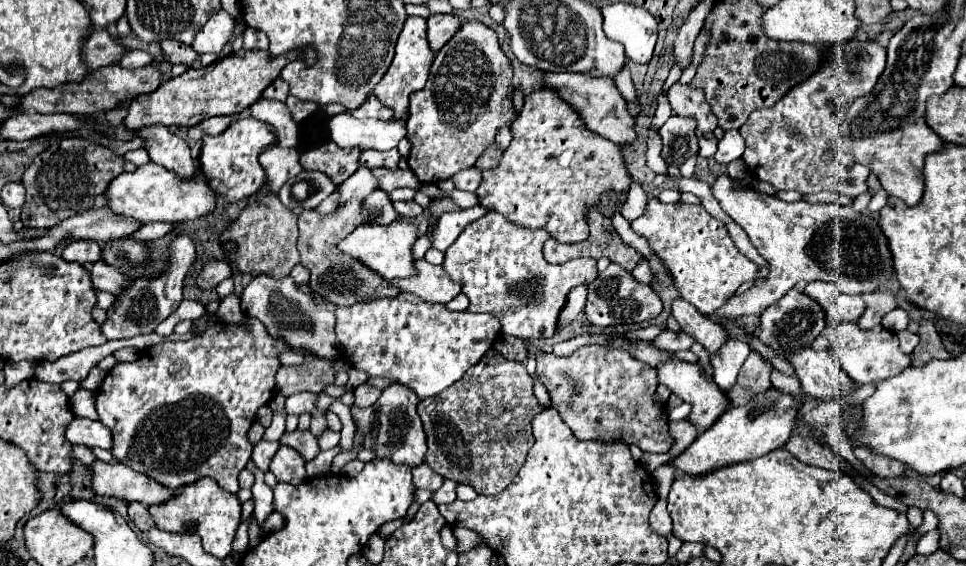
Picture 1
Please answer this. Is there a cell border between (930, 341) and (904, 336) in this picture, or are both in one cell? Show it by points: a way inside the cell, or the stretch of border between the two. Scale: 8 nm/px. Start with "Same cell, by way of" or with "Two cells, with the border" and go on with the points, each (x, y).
Two cells, with the border (910, 356), (910, 354), (913, 352), (913, 349), (915, 349), (915, 347), (917, 347), (917, 345), (920, 343), (920, 337), (918, 336), (918, 334)

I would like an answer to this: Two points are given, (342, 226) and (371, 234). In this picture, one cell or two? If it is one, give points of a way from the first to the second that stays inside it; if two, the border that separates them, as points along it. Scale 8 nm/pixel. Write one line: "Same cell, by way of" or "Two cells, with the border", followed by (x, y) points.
Two cells, with the border (367, 221), (366, 223), (359, 225), (348, 237), (345, 237), (345, 239), (343, 239), (338, 244), (338, 250), (343, 255), (347, 256)

